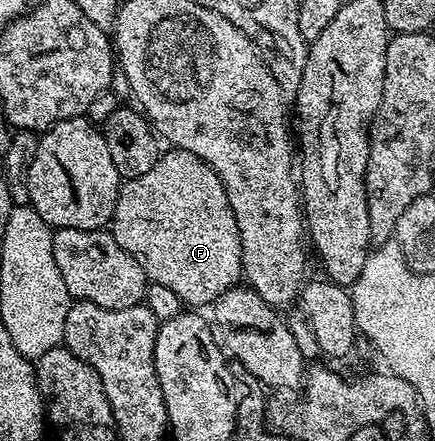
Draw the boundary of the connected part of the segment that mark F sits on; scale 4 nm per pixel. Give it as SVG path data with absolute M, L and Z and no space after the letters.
M179 147L166 150L159 154L156 165L152 165L148 173L125 180L119 186L114 217L108 224L108 230L120 249L132 253L132 257L140 261L150 283L172 289L187 308L206 309L244 275L242 238L236 225L236 213L220 177L205 161L196 157L196 153L188 153Z

